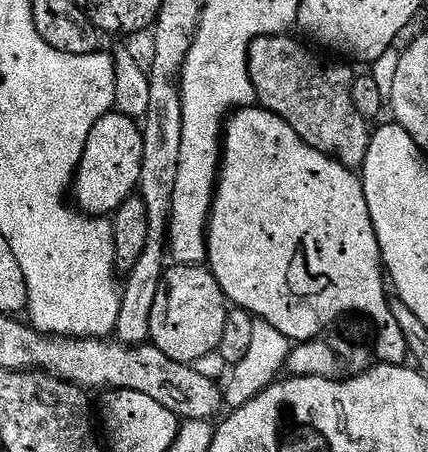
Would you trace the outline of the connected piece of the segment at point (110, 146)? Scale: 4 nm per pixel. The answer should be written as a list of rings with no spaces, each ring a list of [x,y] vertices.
[[[111,110],[107,116],[102,116],[100,122],[92,126],[92,134],[88,134],[82,161],[78,163],[78,170],[74,173],[72,196],[78,199],[77,207],[90,218],[109,217],[125,200],[135,195],[143,158],[144,138],[139,123],[117,110]]]

